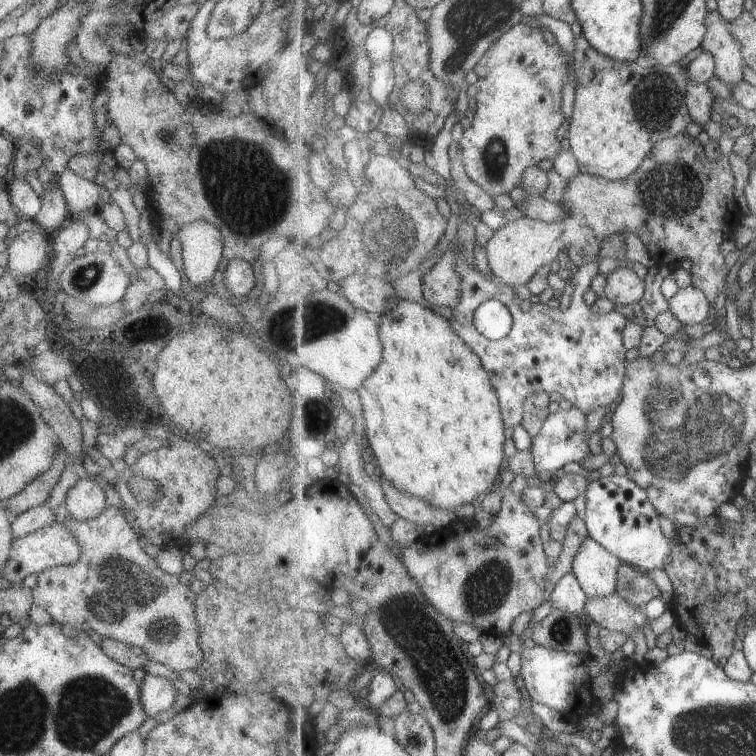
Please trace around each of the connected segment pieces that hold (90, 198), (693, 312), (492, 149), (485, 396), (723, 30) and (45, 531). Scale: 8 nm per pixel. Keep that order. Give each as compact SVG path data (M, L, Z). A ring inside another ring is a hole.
M67 167L57 176L59 188L65 197L69 216L77 218L102 202L101 188L94 181L88 181Z
M693 284L680 289L669 303L670 310L684 325L704 325L713 318L714 304Z
M518 24L490 48L487 56L475 69L481 86L480 92L476 95L479 108L472 119L472 125L460 141L461 160L470 179L493 200L511 193L514 188L522 187L525 173L530 168L538 167L546 158L555 162L564 150L573 152L569 133L565 132L565 137L558 136L558 130L566 122L562 92L566 84L566 56L557 42L554 46L546 40L544 32L540 27Z
M401 300L401 304L390 313L382 316L381 336L385 345L385 354L382 365L378 368L376 374L372 374L372 378L368 380L368 384L364 384L364 388L359 391L362 394L361 403L367 420L367 437L369 445L372 444L374 452L376 452L376 462L380 462L378 466L384 470L383 477L386 478L392 485L395 485L398 490L404 493L416 496L426 503L431 503L435 508L442 510L458 510L465 503L472 503L481 494L488 494L496 486L500 485L502 480L502 468L504 468L504 460L507 459L506 441L506 420L503 416L503 406L499 390L495 388L494 382L491 380L491 374L483 366L483 361L471 346L457 336L454 325L451 320L442 318L440 314L421 306L414 302Z
M718 11L708 18L709 32L702 44L705 51L712 52L717 59L715 75L729 86L730 90L744 83L747 59L742 42L734 35L730 23Z
M55 522L37 532L28 533L27 536L14 538L1 576L8 582L20 585L30 574L38 574L51 567L75 564L79 557L80 546L76 538L63 525Z

